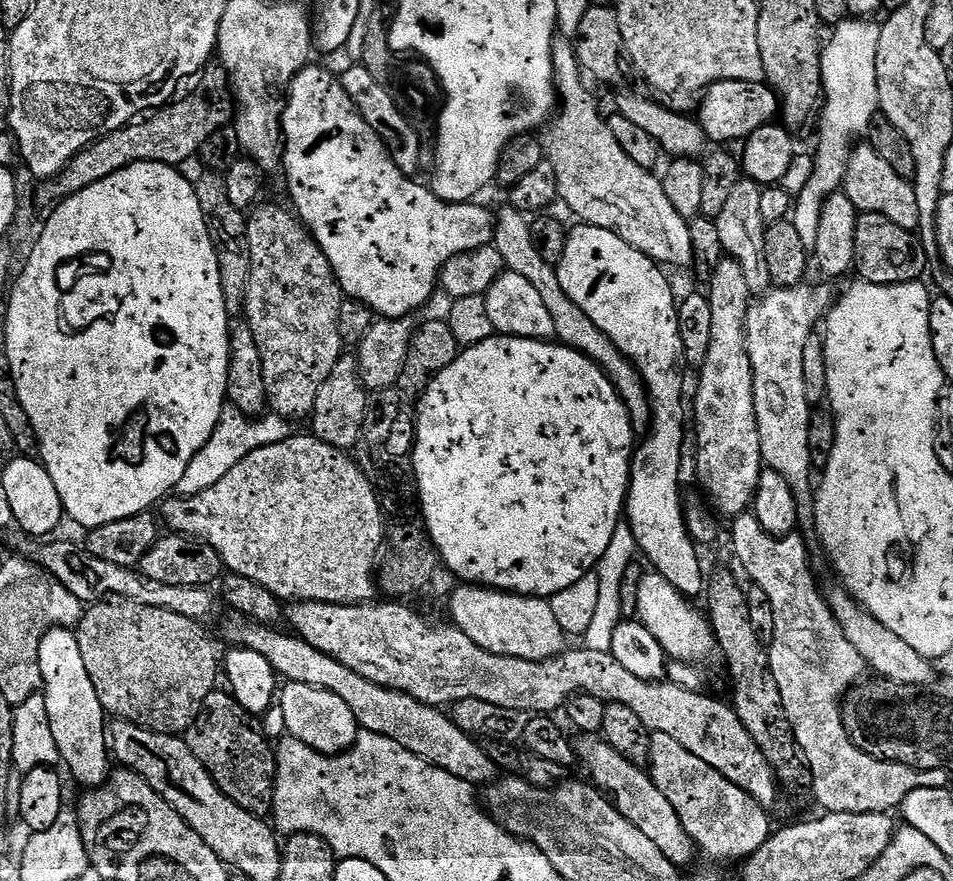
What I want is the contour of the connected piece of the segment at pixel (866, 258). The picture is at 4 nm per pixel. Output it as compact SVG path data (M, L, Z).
M861 212L856 217L856 263L859 279L872 284L915 284L928 268L928 252L919 235L902 230L898 222L882 218L882 214Z

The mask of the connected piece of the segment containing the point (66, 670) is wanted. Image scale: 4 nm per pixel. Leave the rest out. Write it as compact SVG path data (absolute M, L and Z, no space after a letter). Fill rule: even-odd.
M51 628L42 638L39 658L46 714L50 718L50 730L60 751L63 767L68 767L73 778L85 784L85 789L99 788L110 775L110 740L107 735L104 737L106 713L102 702L98 702L90 674L86 674L86 662L82 662L76 632L71 628Z

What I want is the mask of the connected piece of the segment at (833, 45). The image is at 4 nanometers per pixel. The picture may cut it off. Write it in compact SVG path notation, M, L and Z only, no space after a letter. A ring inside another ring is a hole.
M849 18L835 25L833 36L825 43L822 56L822 98L823 106L818 118L820 132L813 166L805 188L798 194L793 205L792 221L813 222L814 228L821 228L822 206L826 200L839 191L844 184L849 160L856 145L867 135L872 122L879 113L879 88L877 80L877 54L881 25L868 18Z

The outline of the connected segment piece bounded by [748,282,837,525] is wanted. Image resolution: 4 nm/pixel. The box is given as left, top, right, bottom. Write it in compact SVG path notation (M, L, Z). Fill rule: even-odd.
M805 282L803 284L795 284L792 288L773 287L767 294L761 295L748 309L748 353L750 354L750 366L754 374L754 410L756 411L756 421L758 422L758 434L760 435L760 445L762 446L762 458L765 465L771 471L782 474L782 478L786 478L786 482L792 487L792 492L796 495L796 515L801 525L811 525L816 518L816 505L814 503L814 469L810 462L810 418L812 412L806 398L806 378L802 378L802 350L806 350L806 342L817 331L818 325L827 317L830 309L833 307L834 301L837 299L836 292L828 284L811 284Z

